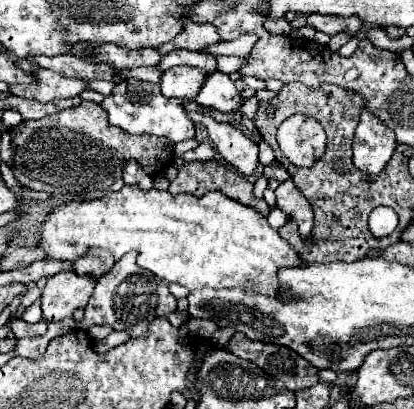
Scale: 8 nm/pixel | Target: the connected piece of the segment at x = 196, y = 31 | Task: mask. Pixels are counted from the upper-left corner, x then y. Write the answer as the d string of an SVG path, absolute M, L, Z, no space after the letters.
M186 18L184 20L184 30L178 34L174 44L178 48L184 48L184 50L200 52L206 46L212 46L212 44L216 44L220 40L222 38L218 38L218 32L214 30L212 24L194 24L194 20Z

